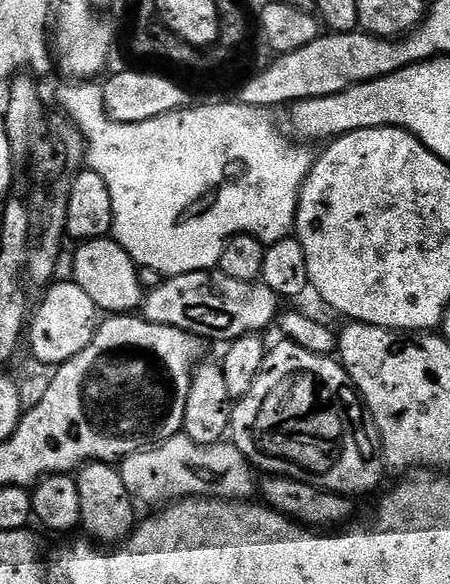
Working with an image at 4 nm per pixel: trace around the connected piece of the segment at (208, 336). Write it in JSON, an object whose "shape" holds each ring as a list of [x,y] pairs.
{"shape":[[[215,268],[164,278],[161,285],[146,292],[143,316],[156,325],[187,331],[205,343],[228,343],[241,337],[264,334],[264,329],[278,320],[277,305],[279,299],[271,287],[264,283],[231,279],[231,275],[223,275],[220,268]]]}

